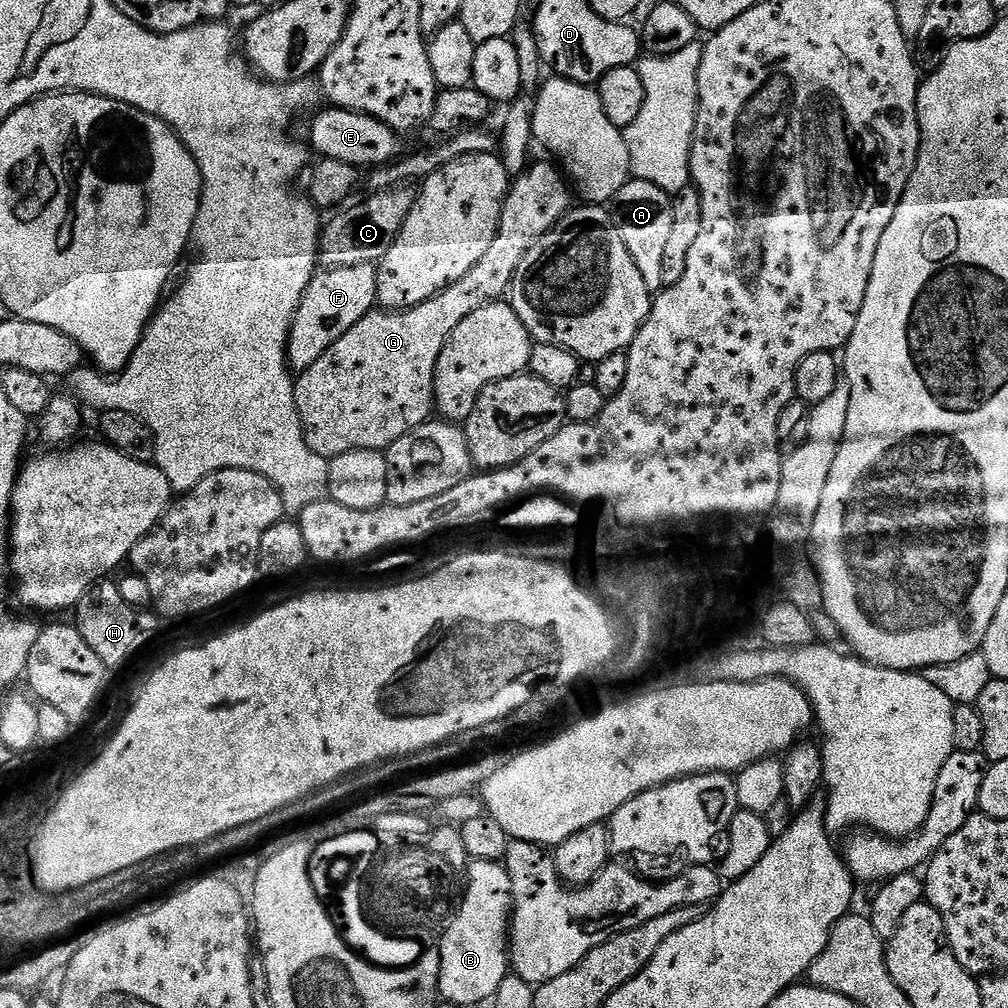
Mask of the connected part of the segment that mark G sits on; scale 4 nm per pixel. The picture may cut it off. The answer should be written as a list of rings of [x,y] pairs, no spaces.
[[[529,163],[524,172],[511,181],[508,193],[504,196],[504,205],[500,215],[500,228],[490,250],[482,254],[482,259],[471,268],[458,282],[450,285],[445,292],[439,292],[434,298],[422,302],[413,308],[403,310],[373,310],[362,318],[314,366],[295,377],[296,405],[306,438],[306,446],[319,456],[333,457],[338,454],[350,454],[350,450],[388,449],[398,438],[405,436],[420,424],[427,424],[434,412],[436,402],[436,367],[442,354],[442,346],[450,338],[454,326],[462,318],[470,318],[474,310],[487,304],[497,303],[500,296],[509,291],[512,279],[523,265],[524,256],[533,251],[536,243],[547,232],[555,228],[556,223],[573,207],[574,200],[568,197],[569,185],[555,163]]]

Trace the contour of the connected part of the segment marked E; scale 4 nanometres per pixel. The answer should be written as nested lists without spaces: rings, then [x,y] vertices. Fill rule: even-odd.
[[[324,106],[313,118],[312,125],[308,128],[308,140],[311,151],[315,155],[317,152],[317,157],[334,162],[346,162],[346,166],[354,166],[358,170],[379,168],[401,159],[402,156],[401,133],[395,132],[378,118],[361,112],[347,112],[345,108],[335,106]]]

